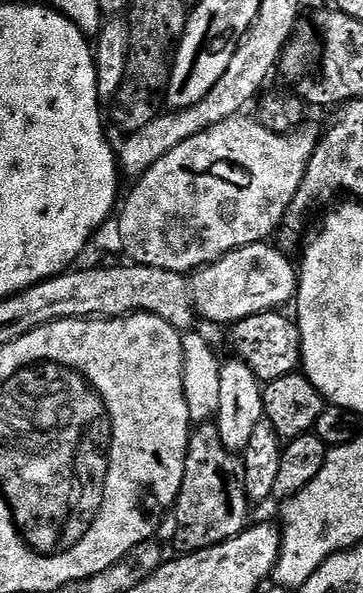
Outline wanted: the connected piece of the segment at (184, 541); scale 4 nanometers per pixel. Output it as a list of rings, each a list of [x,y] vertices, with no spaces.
[[[202,422],[190,433],[189,453],[185,455],[185,476],[181,479],[181,489],[177,498],[177,531],[173,542],[177,545],[176,553],[184,556],[223,544],[242,534],[250,525],[249,509],[251,503],[245,496],[242,478],[243,462],[234,451],[227,450],[221,439],[219,428],[212,422]]]

